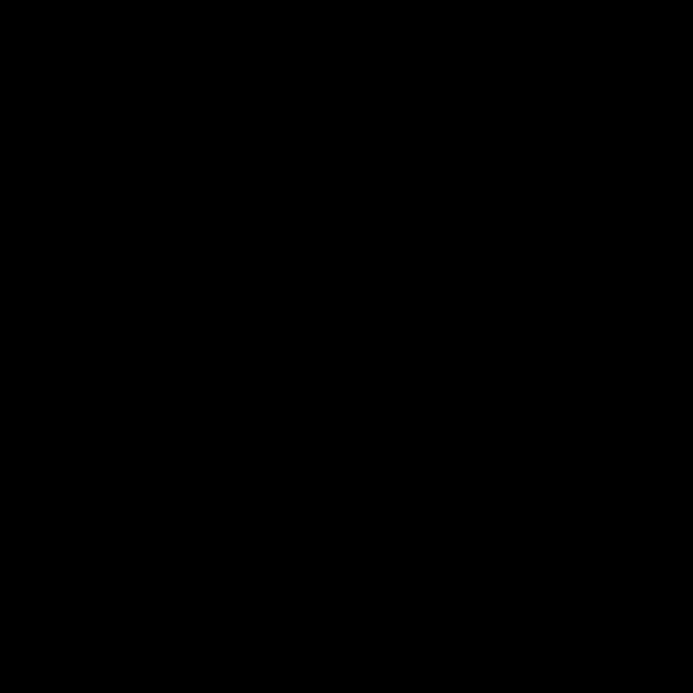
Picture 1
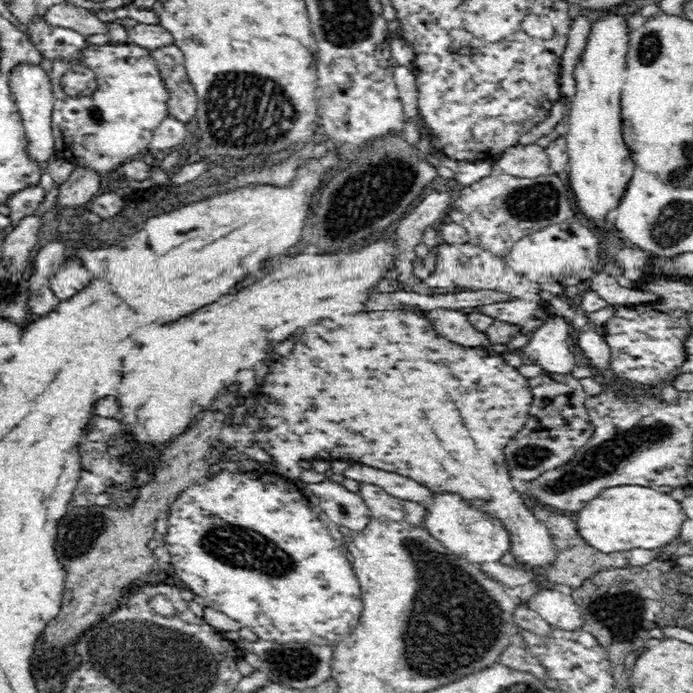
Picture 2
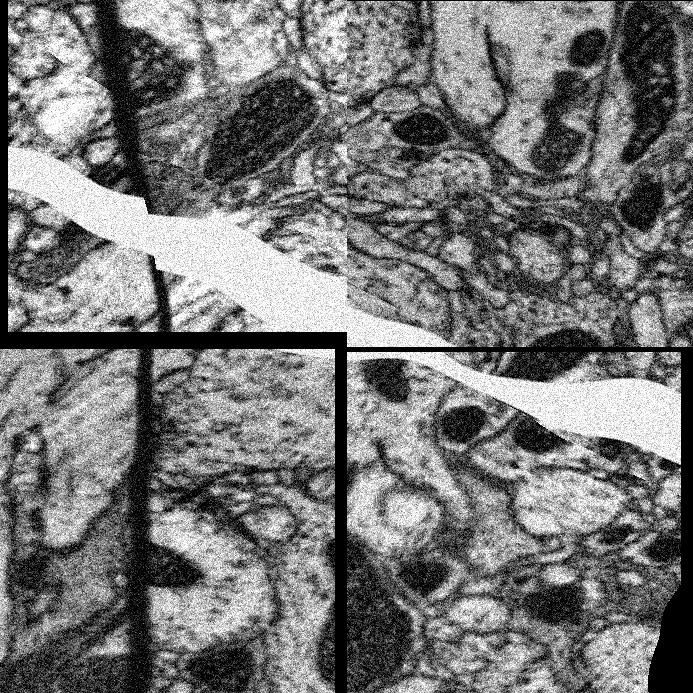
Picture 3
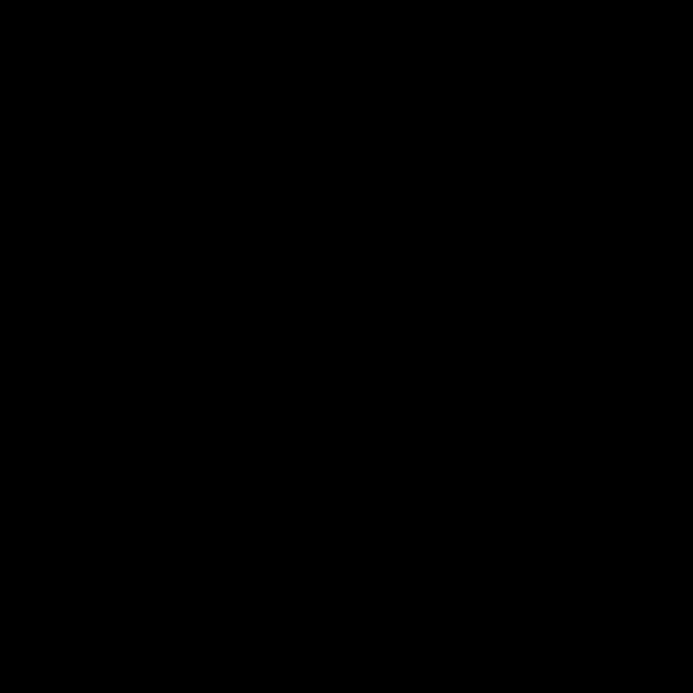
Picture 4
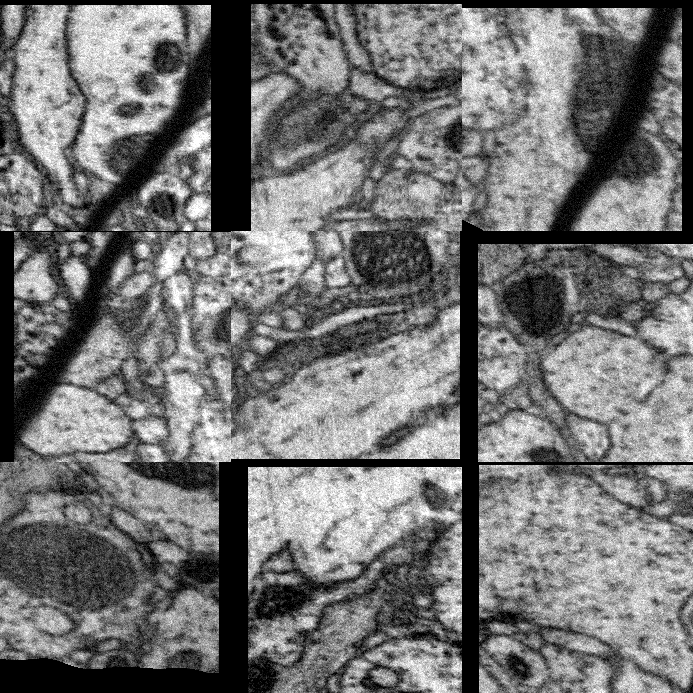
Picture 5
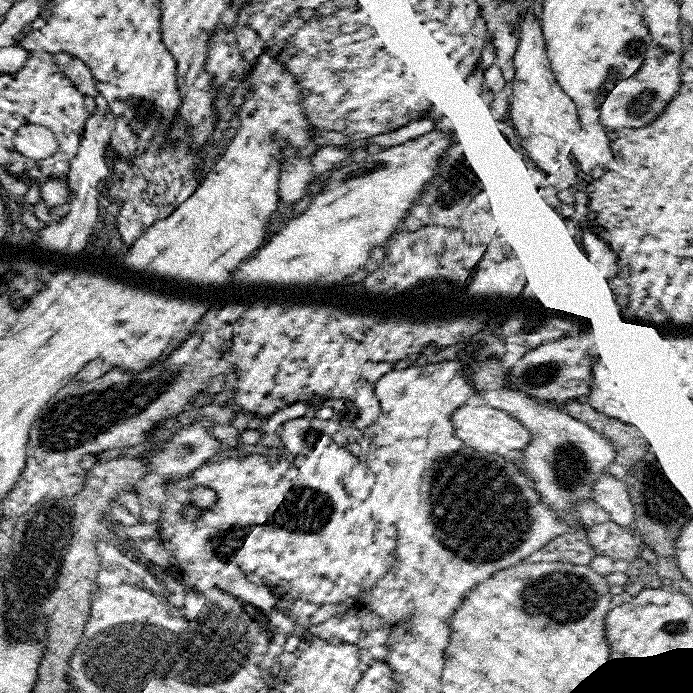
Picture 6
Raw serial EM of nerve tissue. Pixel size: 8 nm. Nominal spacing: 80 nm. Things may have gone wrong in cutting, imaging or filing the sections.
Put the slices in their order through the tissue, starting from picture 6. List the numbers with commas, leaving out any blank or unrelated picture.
6, 5, 2, 3

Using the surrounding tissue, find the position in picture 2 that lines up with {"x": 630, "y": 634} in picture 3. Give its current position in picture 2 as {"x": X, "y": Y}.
{"x": 675, "y": 650}

